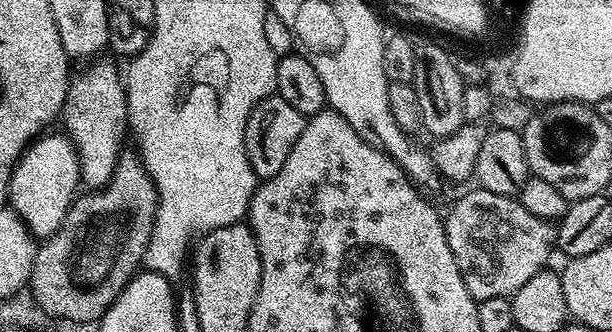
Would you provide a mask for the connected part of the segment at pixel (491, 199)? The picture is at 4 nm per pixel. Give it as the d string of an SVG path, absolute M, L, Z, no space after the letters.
M474 189L466 195L461 195L453 203L449 215L444 216L445 236L447 245L451 245L451 253L455 253L455 261L459 265L459 273L463 277L463 285L471 293L471 297L478 301L487 297L512 297L517 290L535 273L539 273L546 266L549 254L555 251L557 242L557 229L550 220L535 217L535 213L527 213L523 209L520 198L511 195L500 195Z

